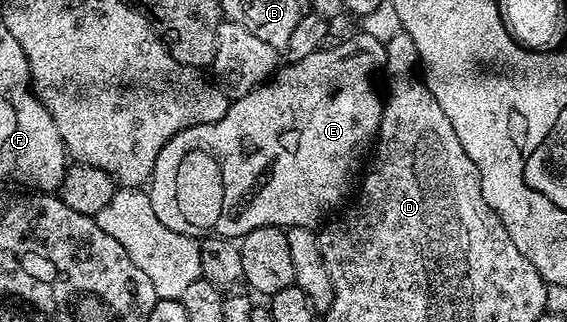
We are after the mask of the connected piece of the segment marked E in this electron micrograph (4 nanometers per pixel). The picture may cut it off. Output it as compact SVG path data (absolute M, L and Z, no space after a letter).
M359 30L356 31L356 36L351 36L348 40L347 37L340 39L337 46L322 47L318 52L309 54L309 58L301 58L286 66L280 67L268 83L258 84L244 96L234 97L228 103L225 118L212 124L198 124L177 133L163 147L161 154L157 154L155 169L149 181L149 195L153 214L157 214L157 218L161 218L161 222L165 222L165 226L169 226L169 230L188 234L203 232L202 234L242 238L258 228L281 228L284 230L311 228L315 226L315 223L318 225L324 219L322 216L326 212L334 213L344 203L343 195L346 194L347 187L351 184L351 171L355 168L355 160L361 159L363 155L365 155L364 157L368 155L369 149L374 145L379 135L379 123L383 117L383 96L380 89L379 92L375 89L375 75L378 72L382 73L387 67L387 45Z

